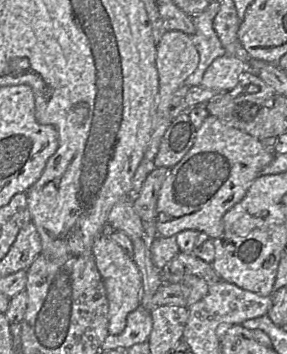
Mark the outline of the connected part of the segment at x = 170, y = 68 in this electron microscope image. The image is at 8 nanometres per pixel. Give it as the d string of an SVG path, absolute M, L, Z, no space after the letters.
M167 31L157 43L156 67L159 76L159 89L151 107L152 132L150 139L143 159L133 176L133 196L136 196L140 192L147 176L155 168L154 158L158 152L161 139L171 123L169 105L173 94L184 85L185 80L196 70L199 58L199 52L191 39L191 35L185 32Z

